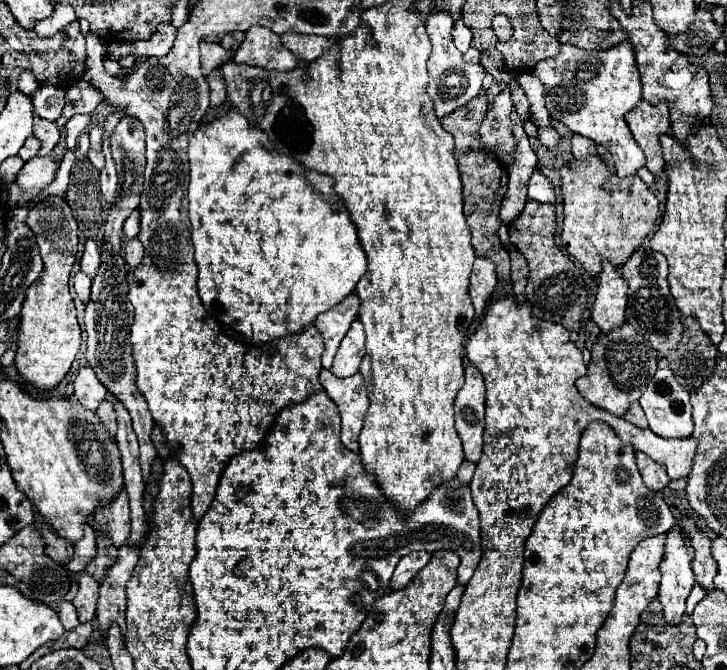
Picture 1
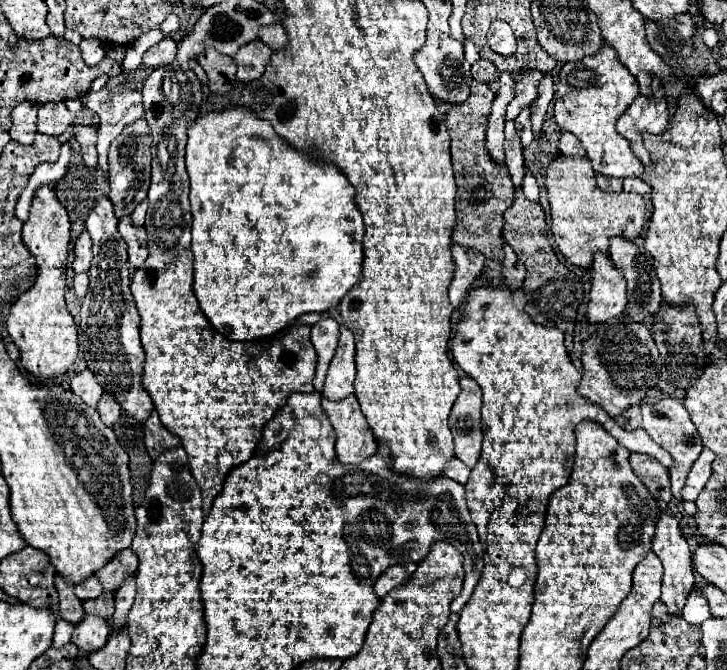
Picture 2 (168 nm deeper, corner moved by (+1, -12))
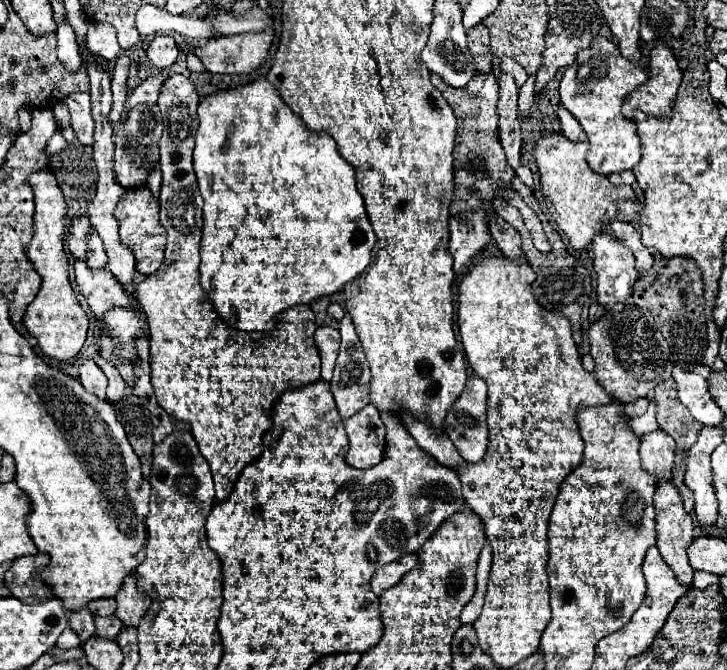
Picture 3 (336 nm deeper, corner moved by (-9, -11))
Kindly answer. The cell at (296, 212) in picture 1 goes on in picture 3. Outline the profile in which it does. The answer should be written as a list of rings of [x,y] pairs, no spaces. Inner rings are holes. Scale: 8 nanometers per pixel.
[[[268,79],[202,99],[198,119],[194,171],[204,200],[200,283],[228,327],[272,331],[280,311],[328,297],[368,267],[376,235],[356,189],[354,167],[342,159],[330,135],[310,131],[284,105]]]

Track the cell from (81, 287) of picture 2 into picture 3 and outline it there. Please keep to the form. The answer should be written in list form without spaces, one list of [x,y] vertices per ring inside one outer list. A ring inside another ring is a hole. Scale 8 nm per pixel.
[[[92,231],[90,241],[88,241],[88,267],[96,269],[96,267],[104,267],[106,265],[106,255],[104,255],[104,247],[102,241],[98,237],[96,231]]]

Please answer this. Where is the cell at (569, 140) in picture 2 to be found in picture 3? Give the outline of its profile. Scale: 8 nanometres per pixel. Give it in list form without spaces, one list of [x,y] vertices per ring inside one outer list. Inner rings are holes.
[[[560,105],[558,109],[558,117],[560,117],[560,123],[562,123],[562,133],[564,137],[568,137],[570,141],[584,141],[586,139],[586,133],[584,129],[580,127],[580,123]]]

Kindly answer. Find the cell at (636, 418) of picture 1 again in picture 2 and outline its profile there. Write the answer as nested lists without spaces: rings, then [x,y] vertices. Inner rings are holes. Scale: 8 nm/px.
[[[634,404],[632,408],[628,408],[624,414],[620,414],[616,418],[616,422],[626,428],[626,430],[636,430],[642,424],[642,416],[640,416],[640,404]]]

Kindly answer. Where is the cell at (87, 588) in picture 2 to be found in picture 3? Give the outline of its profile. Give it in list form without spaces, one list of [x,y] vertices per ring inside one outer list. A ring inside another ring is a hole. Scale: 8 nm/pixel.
[[[94,599],[92,603],[88,603],[88,609],[94,613],[94,615],[112,615],[114,609],[116,609],[116,603],[114,599]]]

